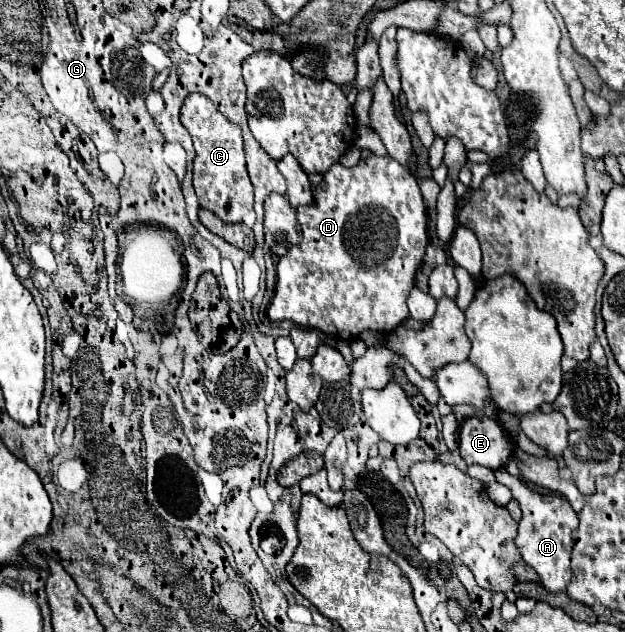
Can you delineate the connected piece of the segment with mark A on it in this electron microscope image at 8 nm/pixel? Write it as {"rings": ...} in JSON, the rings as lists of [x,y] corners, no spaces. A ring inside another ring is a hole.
{"rings":[[[499,468],[495,472],[495,480],[499,484],[505,484],[521,506],[523,518],[519,522],[519,536],[517,536],[515,544],[517,544],[523,560],[529,566],[533,566],[535,572],[541,576],[541,584],[545,586],[545,590],[549,590],[549,592],[565,590],[567,584],[571,582],[569,558],[571,558],[571,548],[573,548],[573,530],[579,524],[575,510],[561,496],[553,496],[553,494],[543,496],[543,494],[533,492],[519,478],[511,476],[505,468]]]}

